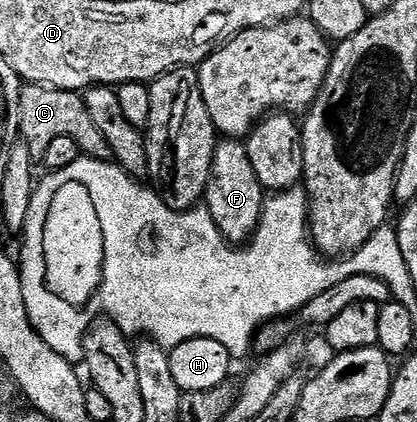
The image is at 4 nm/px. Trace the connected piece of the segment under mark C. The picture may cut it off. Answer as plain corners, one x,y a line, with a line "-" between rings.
26,84
20,94
19,133
24,137
30,154
41,158
52,138
72,138
78,144
79,153
92,160
110,160
110,147
104,134
96,130
92,117
88,115
86,101
77,92
65,92
59,88
45,88
42,84

